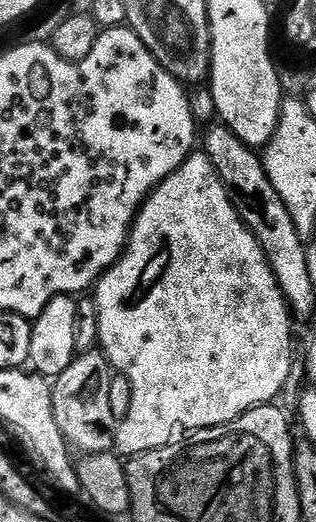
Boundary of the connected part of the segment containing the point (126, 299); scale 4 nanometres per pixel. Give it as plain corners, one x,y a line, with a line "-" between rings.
191,154
176,168
159,187
141,205
137,219
133,221
125,251
101,276
95,285
97,292
97,334
98,337
113,336
109,340
108,351
121,364
133,363
133,369
127,372
129,381
133,384
131,394
131,410
124,420
117,425
115,448
122,457
132,458
142,456
144,452
159,450
163,446
174,443
178,439
177,432
192,434
200,432
203,428
214,428
220,424
231,422
249,412
252,408
259,408
263,404
273,404
280,397
284,386
294,375
293,372
293,346
295,347
294,317
291,315
291,305
285,299
283,290
277,285
275,274
269,265
269,259
255,234
251,234
233,205
225,183
219,178
215,166
204,154

